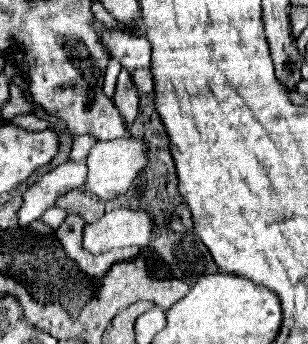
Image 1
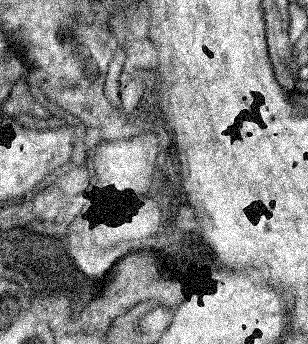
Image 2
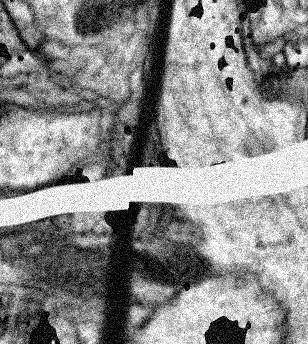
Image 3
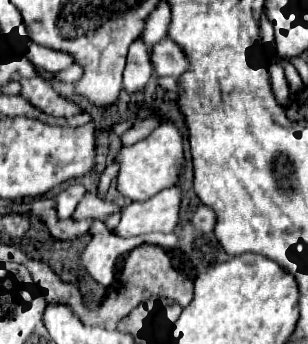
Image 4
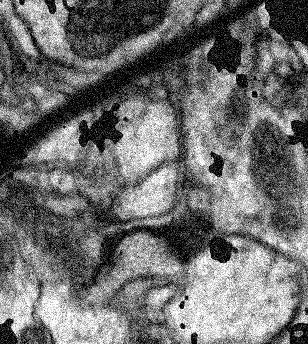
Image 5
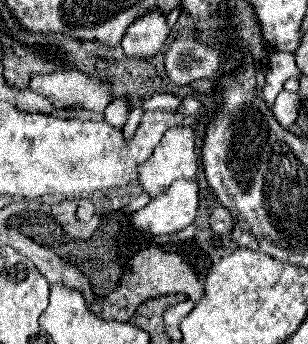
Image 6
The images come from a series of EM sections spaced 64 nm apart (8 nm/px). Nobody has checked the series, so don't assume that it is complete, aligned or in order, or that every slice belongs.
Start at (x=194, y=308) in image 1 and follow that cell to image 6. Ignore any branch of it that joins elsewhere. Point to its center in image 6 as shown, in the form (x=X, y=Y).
(x=251, y=302)

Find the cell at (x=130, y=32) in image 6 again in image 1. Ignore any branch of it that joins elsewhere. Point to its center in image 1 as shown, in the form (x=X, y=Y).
(x=125, y=97)

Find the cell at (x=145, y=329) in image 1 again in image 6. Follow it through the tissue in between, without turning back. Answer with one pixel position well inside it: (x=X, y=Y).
(x=172, y=317)

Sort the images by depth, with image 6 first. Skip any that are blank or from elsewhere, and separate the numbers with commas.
6, 5, 4, 3, 2, 1

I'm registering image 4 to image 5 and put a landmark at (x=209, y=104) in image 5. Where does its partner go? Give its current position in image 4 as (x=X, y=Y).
(x=222, y=124)

